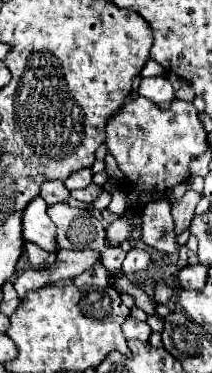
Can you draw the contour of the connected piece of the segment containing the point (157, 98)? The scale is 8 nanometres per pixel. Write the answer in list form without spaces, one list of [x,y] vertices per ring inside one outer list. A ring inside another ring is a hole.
[[[157,75],[157,77],[141,77],[139,95],[153,103],[163,103],[163,101],[171,101],[175,97],[175,91],[167,77]]]

